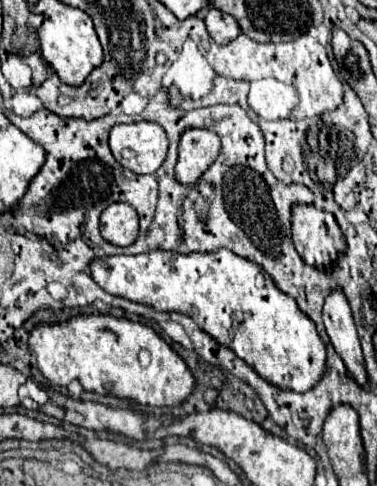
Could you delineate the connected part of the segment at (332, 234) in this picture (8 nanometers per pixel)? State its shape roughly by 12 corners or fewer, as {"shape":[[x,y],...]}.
{"shape":[[293,205],[293,245],[331,265],[345,237],[329,211]]}

